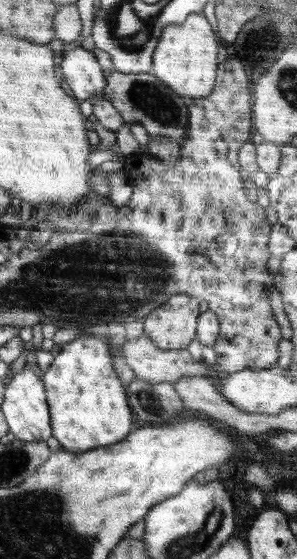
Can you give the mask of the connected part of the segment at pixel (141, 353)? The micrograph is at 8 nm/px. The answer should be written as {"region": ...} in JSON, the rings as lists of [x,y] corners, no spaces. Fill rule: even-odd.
{"region":[[[145,332],[135,341],[125,342],[122,355],[137,379],[152,383],[169,382],[174,385],[184,376],[213,374],[207,364],[193,360],[188,349],[167,351],[157,348]]]}

